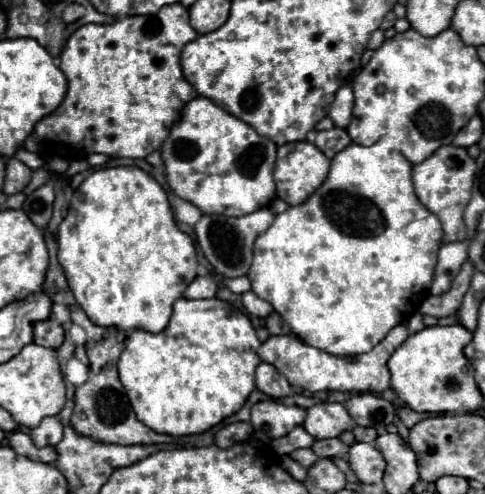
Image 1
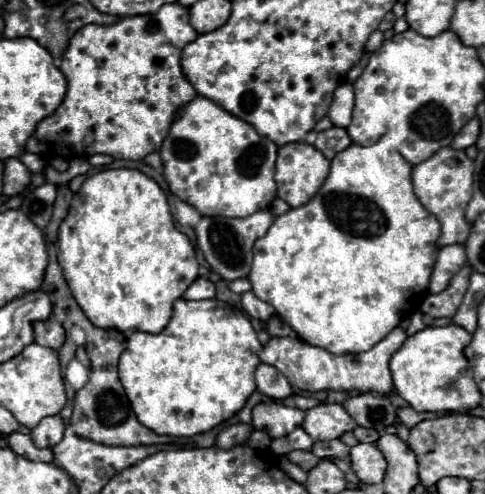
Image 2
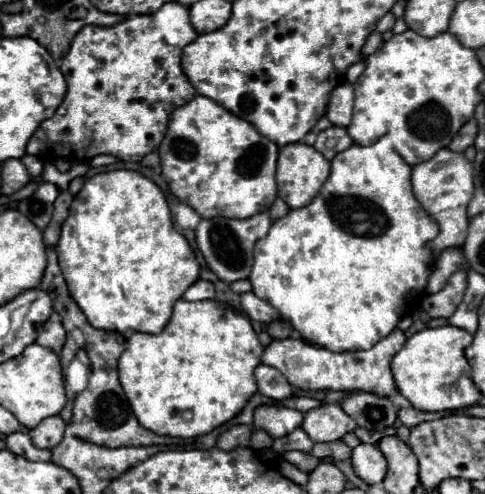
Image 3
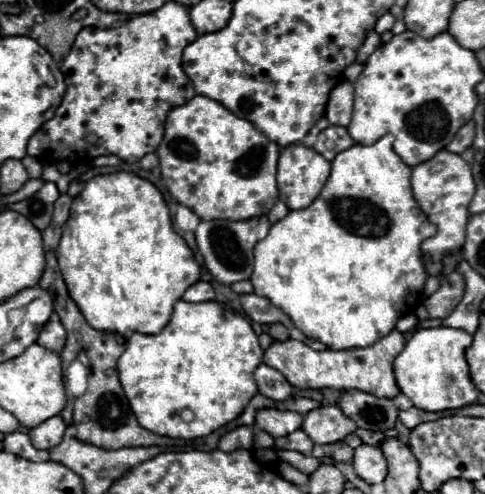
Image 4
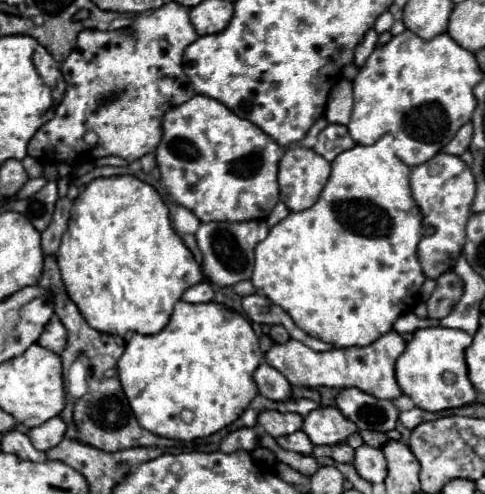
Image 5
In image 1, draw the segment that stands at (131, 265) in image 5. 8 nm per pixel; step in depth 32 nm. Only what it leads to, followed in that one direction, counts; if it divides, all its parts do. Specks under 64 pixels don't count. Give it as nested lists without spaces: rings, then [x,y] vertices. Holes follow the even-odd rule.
[[[118,166],[118,168],[102,168],[92,172],[82,184],[80,188],[74,192],[72,196],[72,204],[68,208],[68,216],[62,220],[62,224],[58,226],[58,234],[56,234],[56,242],[58,242],[58,262],[64,268],[68,286],[76,298],[76,302],[80,304],[80,308],[86,312],[86,316],[96,324],[96,326],[114,326],[120,330],[146,330],[146,332],[162,332],[172,316],[172,304],[184,294],[184,290],[188,288],[188,284],[196,278],[196,270],[198,270],[198,262],[196,262],[196,250],[192,244],[192,238],[184,232],[178,230],[166,192],[162,190],[162,186],[146,172],[142,172],[136,166]]]

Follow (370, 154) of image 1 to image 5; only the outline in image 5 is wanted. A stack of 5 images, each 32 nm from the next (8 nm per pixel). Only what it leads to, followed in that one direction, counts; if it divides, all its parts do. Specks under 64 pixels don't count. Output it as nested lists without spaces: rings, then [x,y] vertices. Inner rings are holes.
[[[390,136],[380,138],[376,144],[372,146],[354,146],[342,154],[336,156],[336,160],[332,162],[332,174],[318,198],[318,202],[302,212],[290,212],[282,222],[278,222],[270,232],[268,238],[264,242],[260,242],[254,250],[256,254],[256,266],[254,266],[254,274],[252,274],[252,284],[256,286],[256,292],[264,296],[268,296],[274,304],[278,304],[280,308],[284,308],[292,320],[296,322],[298,328],[302,328],[306,334],[316,336],[324,342],[334,344],[336,348],[348,348],[348,346],[368,346],[374,340],[378,340],[380,336],[384,336],[386,332],[390,332],[394,320],[402,314],[402,312],[410,312],[418,300],[420,300],[420,286],[426,280],[416,256],[416,246],[420,242],[420,238],[424,234],[428,234],[430,230],[422,226],[422,214],[420,208],[416,206],[416,202],[412,200],[410,194],[410,184],[408,184],[408,176],[410,176],[410,168],[400,162],[392,150],[390,150]]]

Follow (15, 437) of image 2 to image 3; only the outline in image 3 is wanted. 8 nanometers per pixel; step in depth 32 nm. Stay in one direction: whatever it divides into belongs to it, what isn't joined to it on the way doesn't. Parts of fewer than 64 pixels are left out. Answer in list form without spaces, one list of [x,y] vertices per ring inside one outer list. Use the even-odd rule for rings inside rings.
[[[14,432],[14,434],[8,434],[6,436],[6,450],[18,454],[18,456],[24,456],[28,460],[50,460],[50,450],[40,450],[40,448],[34,448],[34,444],[30,442],[30,436],[24,434],[24,432]]]

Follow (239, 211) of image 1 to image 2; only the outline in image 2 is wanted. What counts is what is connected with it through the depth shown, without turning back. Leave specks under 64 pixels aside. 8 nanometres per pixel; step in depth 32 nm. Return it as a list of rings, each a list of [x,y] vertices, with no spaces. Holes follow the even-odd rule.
[[[196,96],[184,108],[180,108],[172,120],[170,132],[160,146],[160,158],[164,164],[164,178],[170,190],[190,206],[194,206],[202,216],[226,216],[226,218],[246,218],[254,212],[268,210],[276,198],[274,182],[274,162],[278,146],[272,140],[260,136],[248,122],[232,116],[216,102]]]

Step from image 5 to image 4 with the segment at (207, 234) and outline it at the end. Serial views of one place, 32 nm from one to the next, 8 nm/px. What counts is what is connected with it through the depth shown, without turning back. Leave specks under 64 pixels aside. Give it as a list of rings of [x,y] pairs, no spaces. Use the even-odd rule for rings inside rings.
[[[252,218],[242,222],[232,220],[212,220],[212,222],[200,222],[196,228],[196,242],[204,256],[204,268],[212,274],[212,278],[220,284],[234,284],[240,280],[248,280],[252,274],[252,248],[258,240],[262,240],[270,230],[268,218]]]

